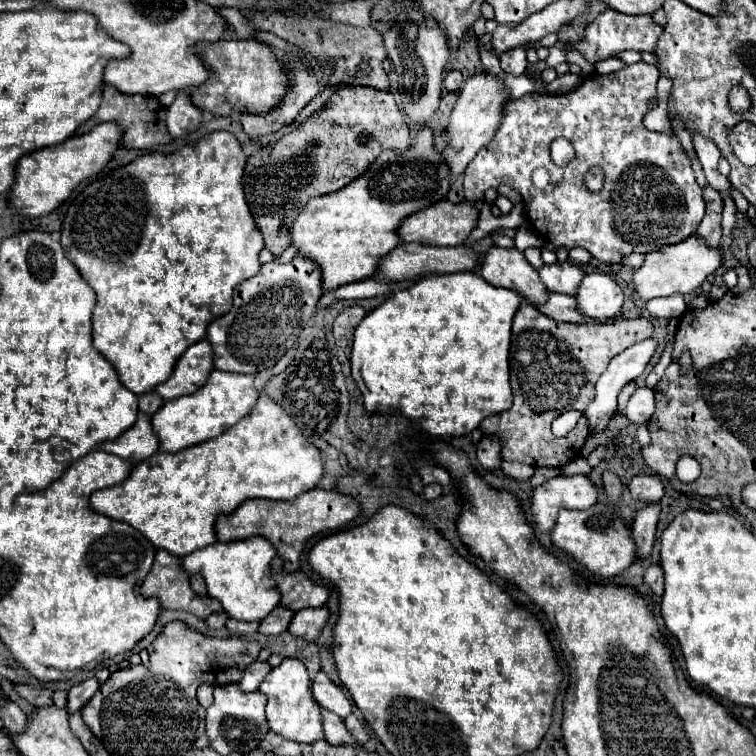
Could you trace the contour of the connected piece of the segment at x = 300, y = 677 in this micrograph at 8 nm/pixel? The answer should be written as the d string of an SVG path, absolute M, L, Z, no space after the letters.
M284 658L280 666L276 666L268 678L260 684L260 690L268 696L268 706L266 706L266 716L270 730L280 734L282 738L290 738L294 742L316 742L324 740L324 730L322 730L322 714L320 706L316 704L312 690L310 690L310 676L302 660L298 658Z

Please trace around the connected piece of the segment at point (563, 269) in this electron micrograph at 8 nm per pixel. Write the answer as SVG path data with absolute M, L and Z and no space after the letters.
M572 262L542 266L538 272L550 292L562 292L572 296L576 294L582 278L586 276L586 272L578 264L572 264Z

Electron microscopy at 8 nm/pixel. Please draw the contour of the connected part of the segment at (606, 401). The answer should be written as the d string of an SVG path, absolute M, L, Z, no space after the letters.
M646 338L612 358L608 370L596 382L596 398L586 408L586 416L590 420L592 432L602 432L608 426L618 406L616 396L620 388L644 372L656 348L658 342L654 338Z

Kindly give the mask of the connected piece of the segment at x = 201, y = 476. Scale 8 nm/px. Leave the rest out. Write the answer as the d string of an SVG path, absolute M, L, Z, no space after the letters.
M262 394L248 418L242 418L234 428L228 428L222 436L208 442L184 448L176 454L158 452L148 460L134 466L128 480L118 486L110 486L92 494L92 508L108 518L126 522L140 530L156 548L164 548L174 556L188 556L194 550L214 544L216 520L220 514L228 516L244 500L270 498L270 500L294 500L298 494L312 490L324 476L324 464L320 450L302 434L280 404L268 394Z

